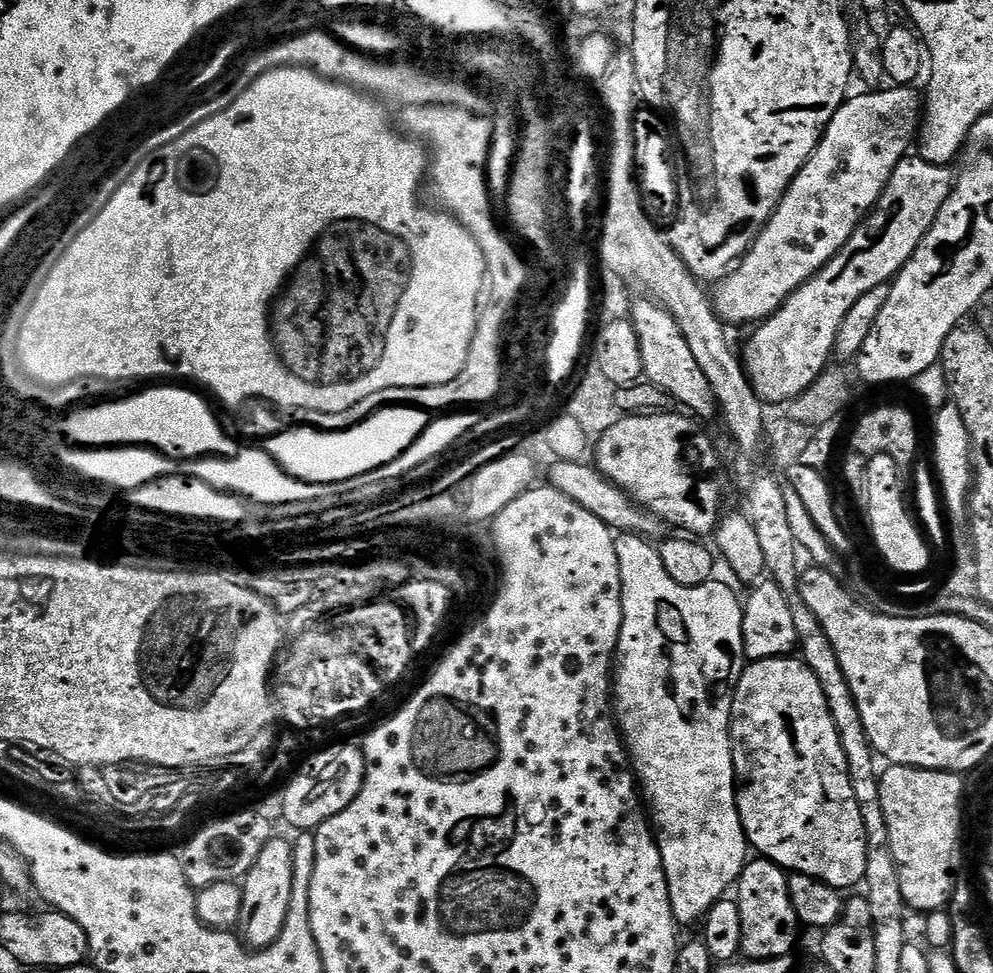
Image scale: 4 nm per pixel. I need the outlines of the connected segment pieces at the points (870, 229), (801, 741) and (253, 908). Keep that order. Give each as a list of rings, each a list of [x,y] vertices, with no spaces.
[[[916,154],[909,155],[907,158],[900,160],[898,166],[894,170],[894,174],[888,179],[888,185],[884,187],[884,192],[881,194],[879,202],[877,202],[875,208],[860,221],[860,224],[854,230],[854,234],[846,242],[846,246],[842,246],[840,253],[838,253],[837,256],[821,270],[821,272],[817,272],[815,276],[809,278],[773,316],[768,317],[767,320],[763,321],[763,323],[755,329],[757,332],[753,336],[752,341],[749,342],[748,350],[742,354],[742,363],[746,369],[748,381],[752,384],[753,391],[760,396],[765,405],[772,406],[772,404],[784,403],[784,405],[787,405],[789,402],[795,400],[796,397],[801,396],[801,394],[805,392],[820,375],[822,375],[825,368],[829,367],[830,361],[833,359],[836,351],[836,339],[838,338],[839,330],[843,326],[844,321],[846,321],[846,316],[850,314],[850,310],[853,309],[854,304],[858,302],[864,294],[870,293],[870,290],[874,287],[882,286],[883,284],[895,280],[896,275],[898,275],[906,266],[906,262],[910,262],[914,250],[918,250],[918,246],[922,242],[924,235],[932,226],[934,226],[934,222],[938,218],[938,214],[942,210],[946,198],[950,198],[950,194],[952,193],[952,185],[954,183],[954,172],[952,176],[952,170],[951,167],[942,164],[931,164],[930,162],[926,162],[925,160],[920,159],[919,155]]]
[[[781,658],[779,660],[753,660],[740,675],[736,693],[732,699],[732,757],[736,767],[738,791],[736,805],[740,811],[740,821],[744,827],[744,835],[748,837],[749,845],[756,848],[765,860],[772,860],[779,868],[789,873],[801,872],[807,876],[818,878],[830,886],[841,890],[849,890],[856,883],[863,881],[867,866],[867,834],[863,826],[862,813],[855,800],[854,787],[850,782],[847,770],[847,756],[843,753],[842,742],[839,741],[838,730],[835,729],[834,718],[827,708],[826,695],[818,678],[811,672],[800,658]]]
[[[273,838],[258,856],[258,862],[244,876],[242,887],[242,918],[238,925],[239,935],[249,949],[268,948],[282,934],[286,916],[290,910],[290,898],[294,886],[294,848],[291,843]]]

